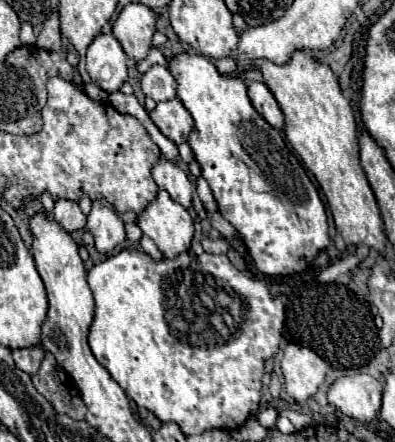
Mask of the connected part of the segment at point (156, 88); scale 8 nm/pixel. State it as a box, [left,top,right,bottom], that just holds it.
[140,66,176,102]

